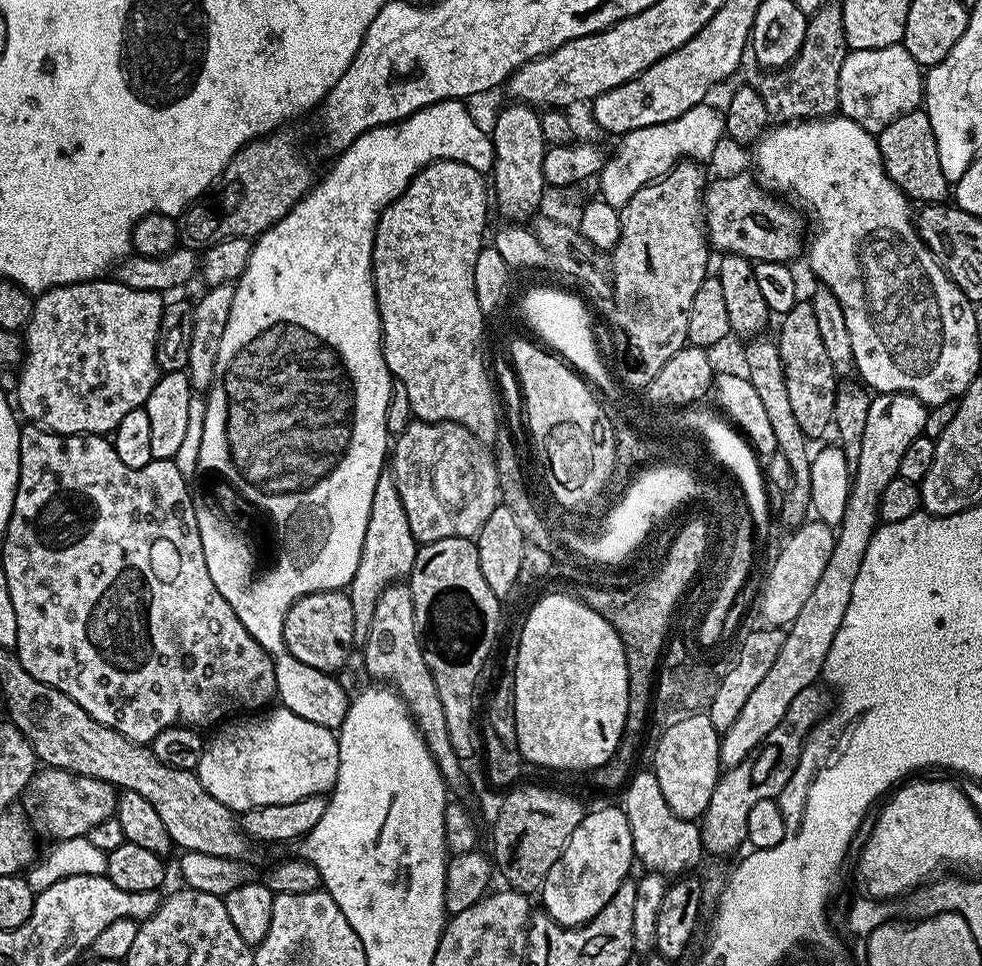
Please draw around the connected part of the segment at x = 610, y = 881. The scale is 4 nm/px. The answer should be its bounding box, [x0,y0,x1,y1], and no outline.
[542,807,634,928]

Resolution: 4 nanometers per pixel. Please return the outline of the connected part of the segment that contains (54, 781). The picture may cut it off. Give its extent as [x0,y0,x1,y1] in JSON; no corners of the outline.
[22,766,117,842]

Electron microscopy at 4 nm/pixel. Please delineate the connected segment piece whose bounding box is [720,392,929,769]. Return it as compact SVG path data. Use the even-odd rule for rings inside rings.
M882 392L871 397L862 437L862 454L848 494L848 509L838 526L834 554L830 554L830 562L826 562L826 570L822 570L814 594L810 594L810 599L802 605L796 621L787 625L785 641L774 666L750 694L734 724L720 736L720 762L725 769L738 766L738 762L753 755L766 734L782 722L782 714L786 714L795 696L821 679L824 659L830 654L834 634L838 634L838 626L842 626L842 618L846 618L846 606L850 606L850 593L858 579L862 558L866 558L866 546L881 523L880 499L888 483L899 477L902 454L906 454L910 442L924 435L928 409L929 405L909 392Z

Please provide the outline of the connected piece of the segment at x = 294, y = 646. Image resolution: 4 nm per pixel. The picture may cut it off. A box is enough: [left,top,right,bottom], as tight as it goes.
[284,591,357,672]

